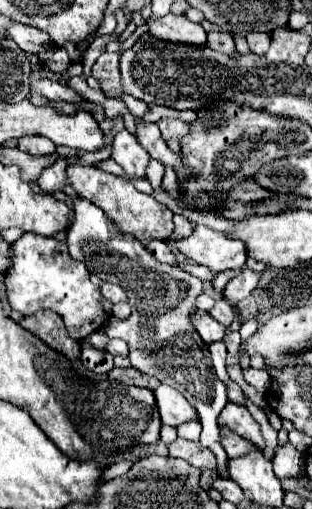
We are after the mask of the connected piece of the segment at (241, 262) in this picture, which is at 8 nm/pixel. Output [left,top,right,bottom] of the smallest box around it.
[177,226,247,272]

